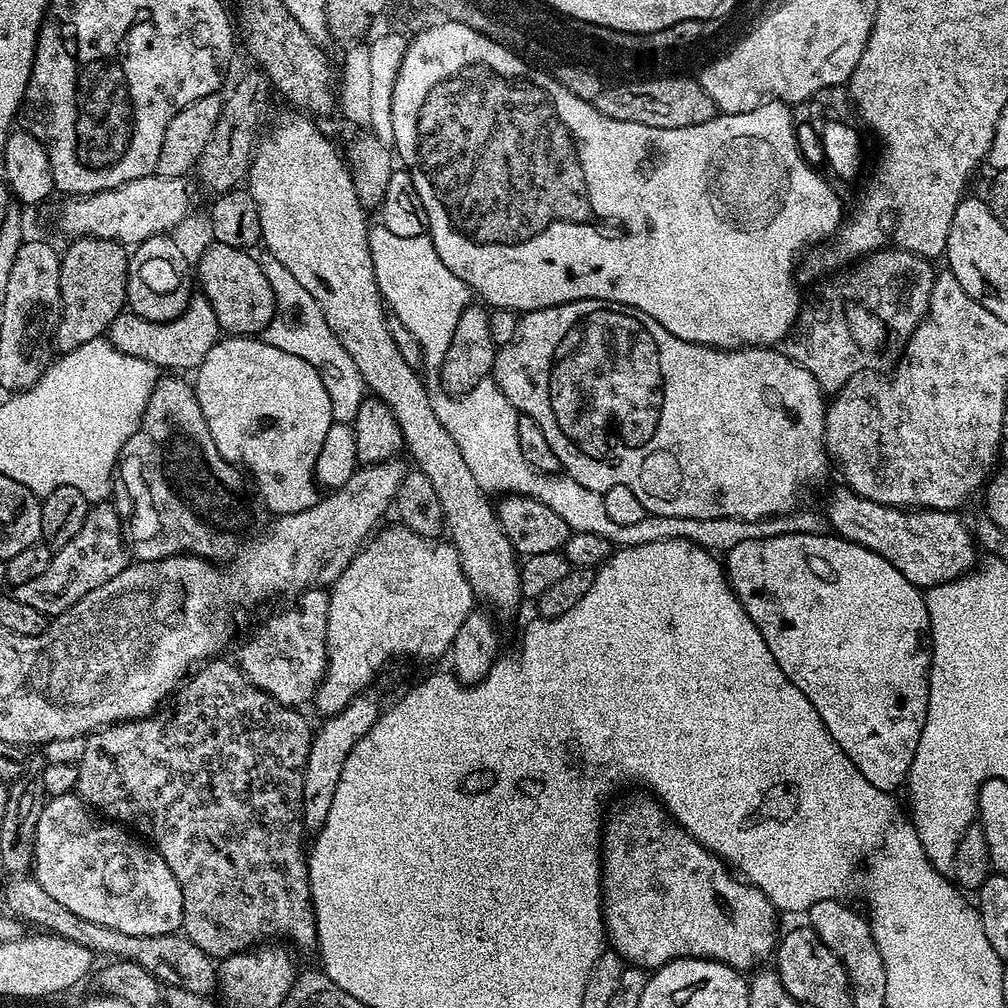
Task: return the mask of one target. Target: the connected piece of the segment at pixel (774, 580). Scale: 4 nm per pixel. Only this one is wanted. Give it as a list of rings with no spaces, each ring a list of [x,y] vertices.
[[[801,530],[774,538],[738,542],[738,546],[734,546],[726,553],[728,583],[732,585],[732,593],[742,602],[746,614],[750,614],[754,626],[758,626],[770,654],[774,654],[774,662],[782,666],[782,674],[786,674],[786,678],[790,678],[790,682],[794,682],[794,686],[798,686],[798,690],[802,690],[802,694],[810,698],[814,710],[818,710],[818,718],[826,722],[826,730],[830,730],[834,742],[838,742],[838,746],[842,746],[850,762],[858,766],[864,783],[878,786],[878,790],[883,792],[895,793],[896,787],[899,784],[901,787],[907,781],[908,771],[914,762],[914,754],[918,750],[918,738],[922,734],[922,726],[928,713],[928,671],[932,665],[930,614],[926,610],[924,592],[915,588],[902,574],[898,574],[898,570],[894,570],[894,566],[890,566],[886,558],[838,535],[827,535],[819,536],[816,532]]]

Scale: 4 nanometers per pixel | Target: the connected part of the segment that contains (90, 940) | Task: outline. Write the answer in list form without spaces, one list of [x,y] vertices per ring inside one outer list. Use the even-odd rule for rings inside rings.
[[[16,874],[4,884],[4,904],[11,915],[29,925],[37,924],[37,929],[48,934],[65,936],[80,946],[86,946],[95,954],[101,952],[116,960],[129,960],[151,972],[163,985],[181,987],[182,990],[193,991],[194,994],[208,996],[218,988],[218,964],[213,957],[208,956],[190,942],[183,934],[171,932],[157,936],[139,936],[138,934],[122,934],[122,930],[114,930],[110,926],[98,926],[94,922],[86,922],[86,918],[78,918],[66,906],[60,905],[52,895],[46,894],[38,881],[28,874]]]

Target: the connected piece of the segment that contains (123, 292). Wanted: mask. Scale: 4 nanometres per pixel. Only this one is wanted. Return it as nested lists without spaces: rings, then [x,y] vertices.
[[[79,237],[69,244],[61,255],[59,268],[61,315],[54,344],[56,340],[55,351],[60,354],[103,337],[114,318],[125,309],[128,291],[129,253],[123,245],[92,237]]]

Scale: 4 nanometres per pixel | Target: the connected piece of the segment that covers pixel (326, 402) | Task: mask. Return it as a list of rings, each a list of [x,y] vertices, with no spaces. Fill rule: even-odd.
[[[229,335],[216,341],[194,375],[198,406],[202,406],[202,415],[210,426],[218,454],[230,463],[242,466],[251,483],[252,480],[256,483],[265,506],[272,514],[301,512],[314,506],[322,496],[316,482],[318,450],[322,450],[326,430],[330,430],[334,422],[330,394],[326,394],[326,386],[322,386],[318,370],[314,370],[310,362],[302,362],[302,358],[286,354],[286,350],[278,350],[278,346],[270,346],[263,338]]]

